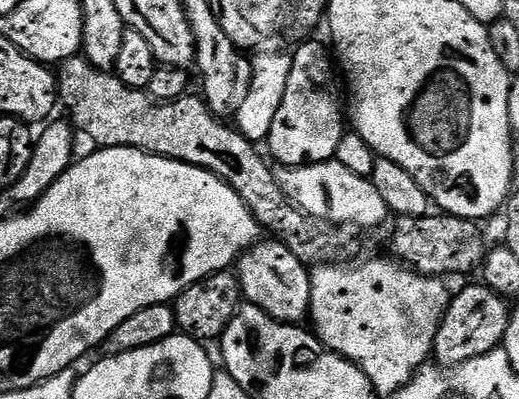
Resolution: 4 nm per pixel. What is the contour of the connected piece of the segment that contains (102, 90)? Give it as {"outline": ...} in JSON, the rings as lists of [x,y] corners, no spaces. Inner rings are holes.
{"outline":[[[82,55],[61,62],[61,69],[62,73],[57,74],[61,104],[66,104],[75,130],[82,132],[83,129],[95,141],[95,146],[143,149],[157,157],[170,157],[215,173],[244,199],[259,226],[286,245],[307,267],[346,263],[357,251],[360,236],[357,228],[309,217],[298,208],[279,185],[271,162],[254,150],[257,149],[255,142],[243,137],[237,128],[230,126],[229,129],[226,126],[229,124],[215,117],[201,96],[187,95],[175,101],[156,103],[149,92],[128,87],[113,72],[97,69]]]}

